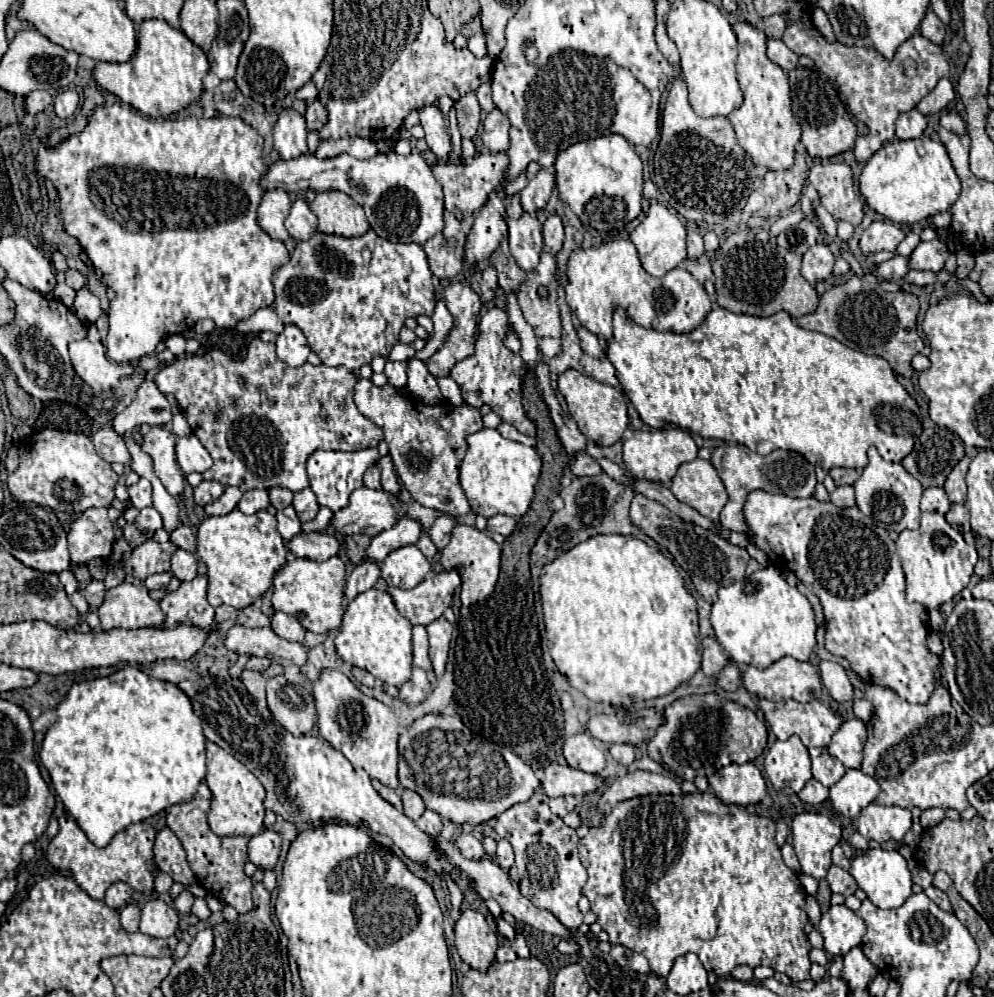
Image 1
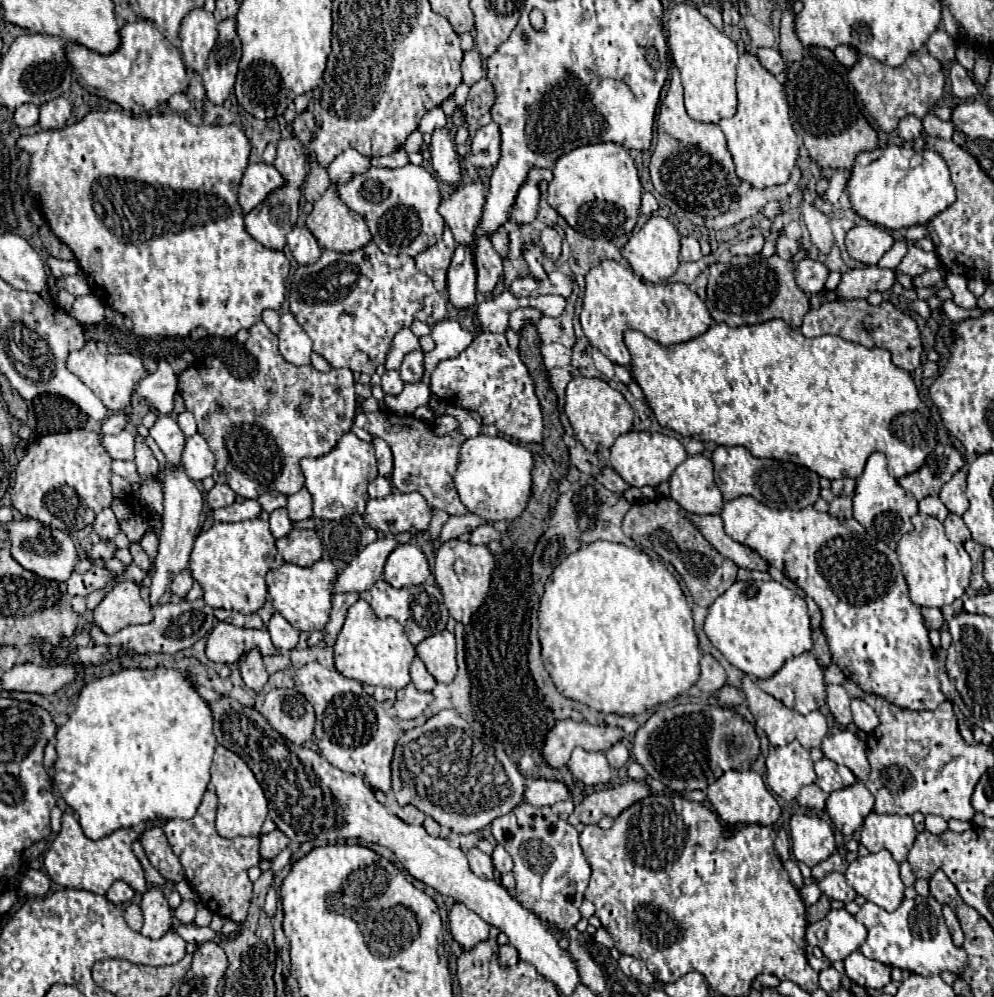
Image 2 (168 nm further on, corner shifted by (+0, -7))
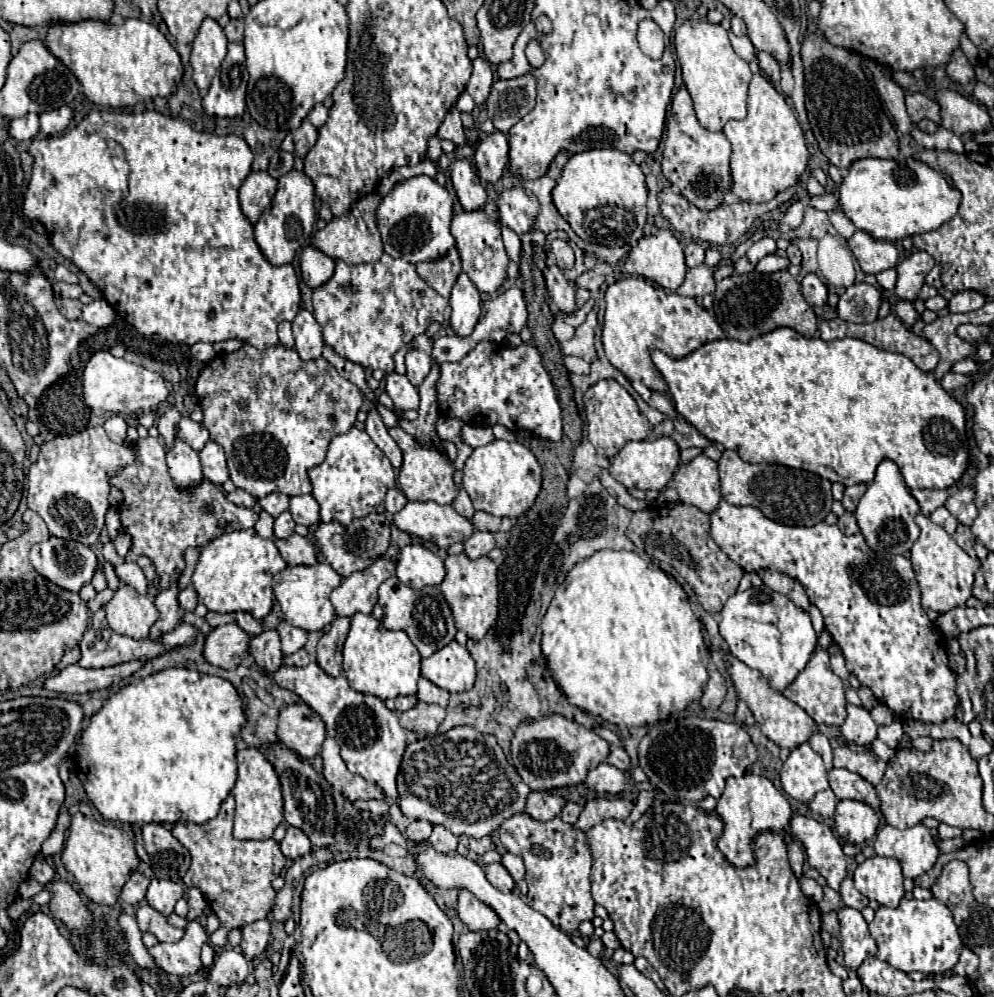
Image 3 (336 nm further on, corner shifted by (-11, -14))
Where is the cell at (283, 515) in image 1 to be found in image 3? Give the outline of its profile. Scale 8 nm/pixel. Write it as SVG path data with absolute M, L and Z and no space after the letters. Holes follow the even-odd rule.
M283 511L277 519L275 519L275 525L273 525L273 531L275 531L275 537L277 539L287 539L295 529L295 521L291 519L291 513L289 511Z

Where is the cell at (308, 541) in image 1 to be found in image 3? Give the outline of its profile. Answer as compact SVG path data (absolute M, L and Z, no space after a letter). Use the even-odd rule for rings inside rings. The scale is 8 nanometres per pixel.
M293 533L287 539L273 539L273 543L287 565L315 565L317 563L315 545L297 533Z

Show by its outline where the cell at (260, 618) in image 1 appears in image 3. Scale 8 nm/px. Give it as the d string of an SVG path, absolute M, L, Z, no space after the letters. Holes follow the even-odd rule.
M235 613L235 623L249 635L259 635L263 631L261 621L253 619L249 613Z

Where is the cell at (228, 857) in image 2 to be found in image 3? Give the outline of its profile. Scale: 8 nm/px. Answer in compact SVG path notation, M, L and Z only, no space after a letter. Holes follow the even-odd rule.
M229 795L221 805L219 815L205 825L179 821L171 829L171 833L189 849L193 859L189 871L183 877L185 885L201 889L209 907L221 921L219 929L211 933L211 945L215 947L227 945L227 933L231 929L243 929L269 915L277 895L277 891L271 887L271 881L281 873L287 861L285 855L279 851L279 843L273 839L237 841L231 835L233 813L235 799L233 795Z

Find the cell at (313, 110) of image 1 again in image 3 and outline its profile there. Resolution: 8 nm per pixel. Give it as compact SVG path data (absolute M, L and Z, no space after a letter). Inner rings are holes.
M305 119L303 125L293 133L293 137L295 137L295 155L305 157L307 151L309 151L309 149L315 145L315 141L317 141L317 129Z

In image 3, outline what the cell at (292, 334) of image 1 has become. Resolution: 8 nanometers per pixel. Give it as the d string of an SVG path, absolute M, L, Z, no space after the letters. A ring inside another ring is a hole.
M301 309L293 319L293 335L295 335L295 349L301 359L317 359L323 349L321 327L315 321L313 313Z

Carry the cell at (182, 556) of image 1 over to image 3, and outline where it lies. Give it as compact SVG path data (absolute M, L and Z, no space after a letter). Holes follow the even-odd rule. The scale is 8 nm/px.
M193 587L183 589L183 591L179 593L177 601L179 601L179 607L181 607L181 609L185 609L185 611L195 611L195 607L197 607L197 593L195 593L195 589L193 589Z

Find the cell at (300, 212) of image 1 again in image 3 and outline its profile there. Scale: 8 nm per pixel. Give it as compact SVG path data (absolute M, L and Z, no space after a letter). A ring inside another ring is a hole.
M305 247L301 253L301 277L309 289L317 289L327 279L331 279L335 271L335 261L321 253L315 247Z

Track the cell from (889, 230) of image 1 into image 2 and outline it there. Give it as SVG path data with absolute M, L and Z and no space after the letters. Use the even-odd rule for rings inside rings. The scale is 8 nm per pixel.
M868 222L854 226L846 234L848 254L866 266L876 264L892 248L892 244L894 244L894 238L886 228L868 224Z

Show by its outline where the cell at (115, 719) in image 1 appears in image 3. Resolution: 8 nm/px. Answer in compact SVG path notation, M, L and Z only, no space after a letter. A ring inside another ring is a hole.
M163 669L159 673L153 673L141 681L137 681L135 685L127 685L123 687L119 693L113 693L107 703L91 717L89 725L83 729L79 745L77 745L77 757L81 761L87 763L89 773L85 777L85 791L89 801L97 807L97 811L109 819L109 821L121 821L121 823L173 823L177 819L183 821L191 821L191 823L205 823L209 819L213 819L219 813L219 807L223 803L223 799L231 793L235 779L237 779L237 759L235 759L235 745L241 737L241 727L245 725L247 717L245 717L245 705L243 705L243 697L239 695L239 691L221 677L215 675L205 675L199 671L189 671L189 669Z

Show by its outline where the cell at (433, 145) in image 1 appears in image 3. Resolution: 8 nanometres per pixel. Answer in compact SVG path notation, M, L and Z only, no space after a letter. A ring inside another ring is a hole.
M457 159L451 165L451 181L465 211L477 211L485 207L487 193L481 187L477 173L467 159Z

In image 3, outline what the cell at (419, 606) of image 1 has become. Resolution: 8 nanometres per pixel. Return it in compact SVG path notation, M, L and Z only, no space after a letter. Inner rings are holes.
M395 575L381 583L379 601L373 607L371 615L383 625L383 629L405 631L409 635L409 639L413 641L413 645L419 649L423 659L433 655L435 651L443 649L447 643L451 643L457 633L451 609L449 609L447 601L443 599L439 587L423 587L421 591L415 591L415 589L399 583L399 579Z

